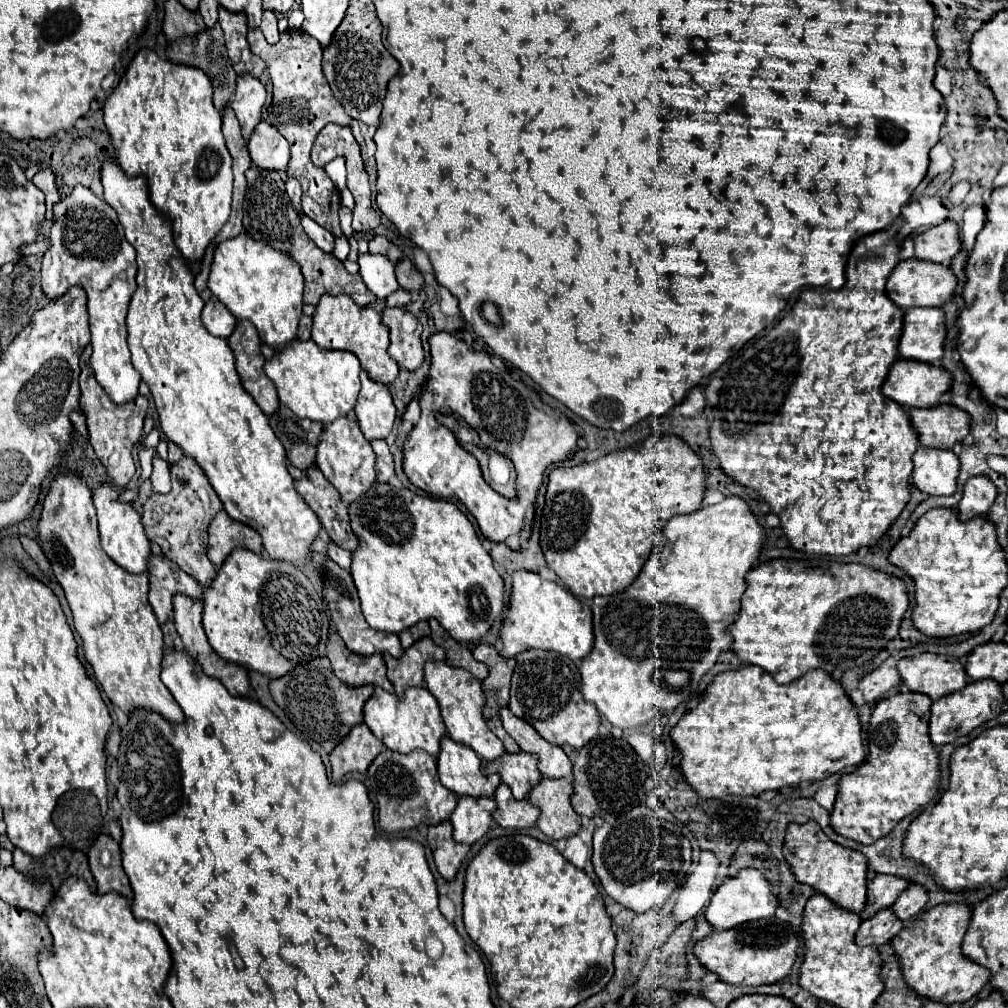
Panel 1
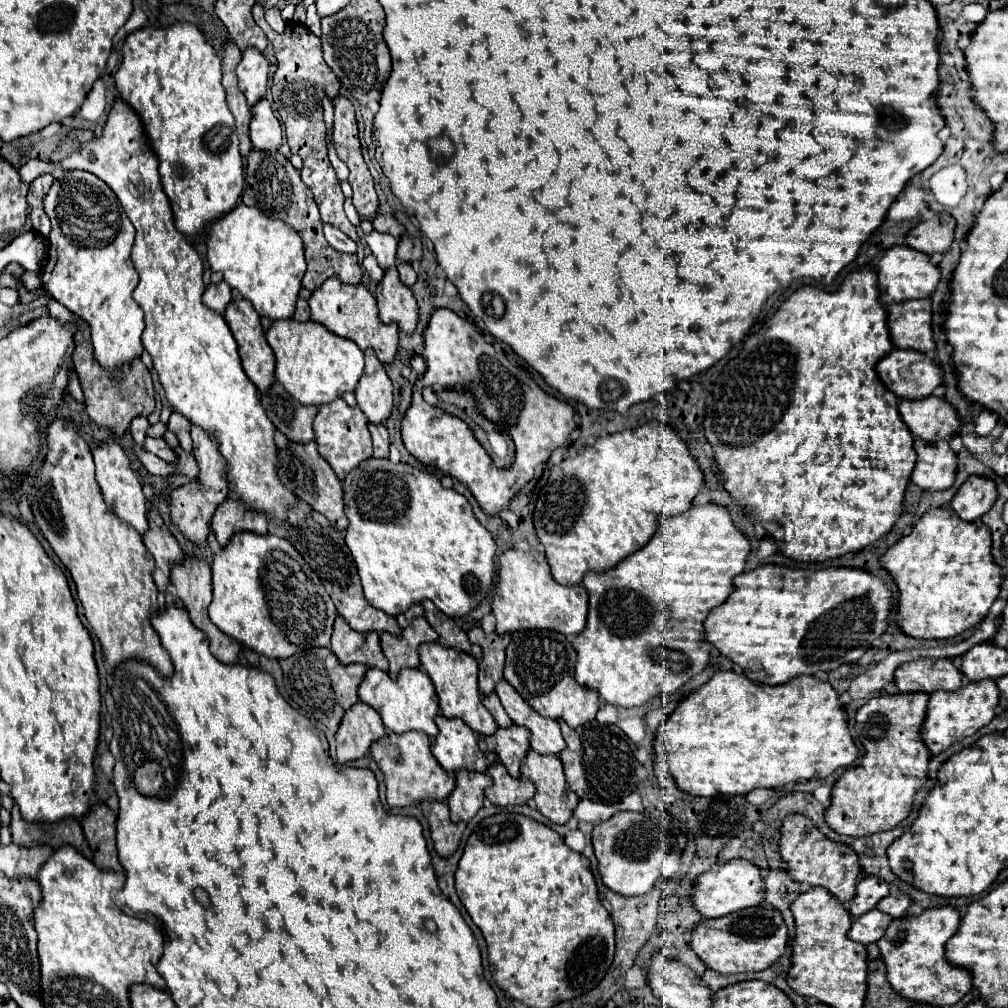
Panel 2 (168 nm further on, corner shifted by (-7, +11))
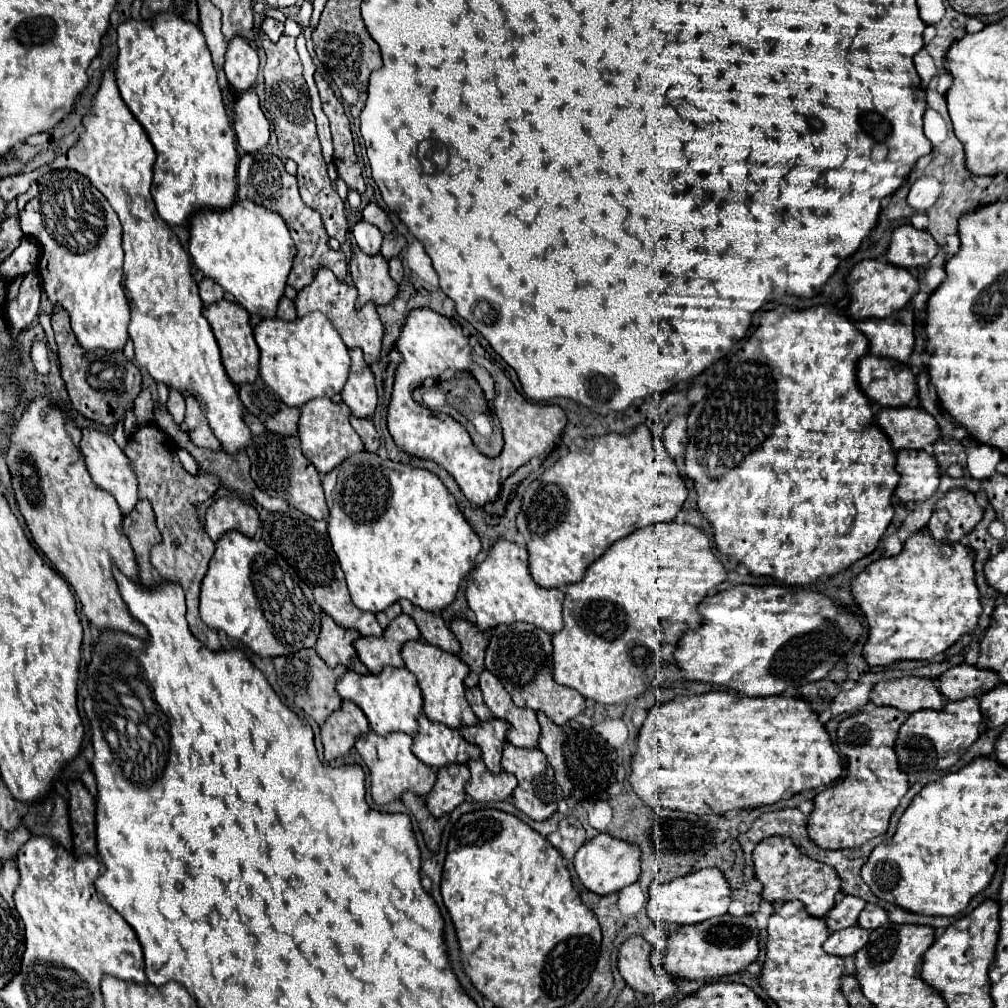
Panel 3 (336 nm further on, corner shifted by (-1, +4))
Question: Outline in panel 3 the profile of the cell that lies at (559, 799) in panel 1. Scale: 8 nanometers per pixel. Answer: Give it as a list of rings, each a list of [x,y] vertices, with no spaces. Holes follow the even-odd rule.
[[[504,743],[502,769],[510,771],[518,779],[518,785],[512,793],[512,801],[522,813],[532,817],[534,821],[544,821],[552,813],[556,813],[558,801],[562,799],[562,789],[558,787],[558,783],[554,779],[554,771],[548,765],[546,755],[542,755],[540,749],[524,749],[524,747],[514,747],[510,743]]]

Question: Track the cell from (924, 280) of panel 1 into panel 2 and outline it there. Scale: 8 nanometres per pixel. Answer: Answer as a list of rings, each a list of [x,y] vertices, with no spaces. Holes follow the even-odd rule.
[[[892,246],[892,248],[888,248],[884,258],[876,264],[876,272],[878,272],[880,298],[884,300],[884,304],[930,296],[936,290],[936,286],[942,278],[938,264],[934,264],[928,254],[922,254],[922,252],[918,252],[910,246]]]

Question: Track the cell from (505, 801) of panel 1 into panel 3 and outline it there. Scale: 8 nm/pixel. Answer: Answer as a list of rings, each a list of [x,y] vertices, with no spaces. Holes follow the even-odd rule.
[[[470,759],[468,763],[470,769],[470,779],[466,783],[466,793],[474,799],[474,801],[504,801],[512,795],[514,787],[516,787],[516,777],[500,771],[498,775],[486,771],[486,765],[482,763],[482,759]]]

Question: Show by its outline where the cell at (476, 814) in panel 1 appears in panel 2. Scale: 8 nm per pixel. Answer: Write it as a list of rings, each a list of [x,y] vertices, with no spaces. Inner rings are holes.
[[[460,770],[456,774],[456,788],[448,796],[452,822],[470,822],[484,806],[484,792],[492,786],[492,778],[480,772]]]

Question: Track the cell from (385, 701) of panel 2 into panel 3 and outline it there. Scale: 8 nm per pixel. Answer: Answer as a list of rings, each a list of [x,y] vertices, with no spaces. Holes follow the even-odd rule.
[[[382,667],[378,675],[358,675],[354,671],[346,671],[338,681],[336,681],[336,691],[342,699],[354,701],[366,715],[370,729],[376,731],[378,735],[388,735],[392,731],[404,731],[408,735],[414,735],[418,731],[416,717],[422,711],[422,695],[420,687],[414,679],[414,675],[404,669],[404,667]]]

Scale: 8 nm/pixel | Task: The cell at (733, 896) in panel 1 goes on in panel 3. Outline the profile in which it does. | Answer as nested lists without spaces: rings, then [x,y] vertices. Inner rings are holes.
[[[700,869],[694,873],[688,873],[686,877],[676,877],[670,883],[658,883],[654,881],[648,889],[648,901],[646,901],[646,911],[648,917],[656,925],[692,925],[692,923],[702,923],[710,917],[720,917],[728,913],[730,905],[730,887],[722,871],[718,869]]]

